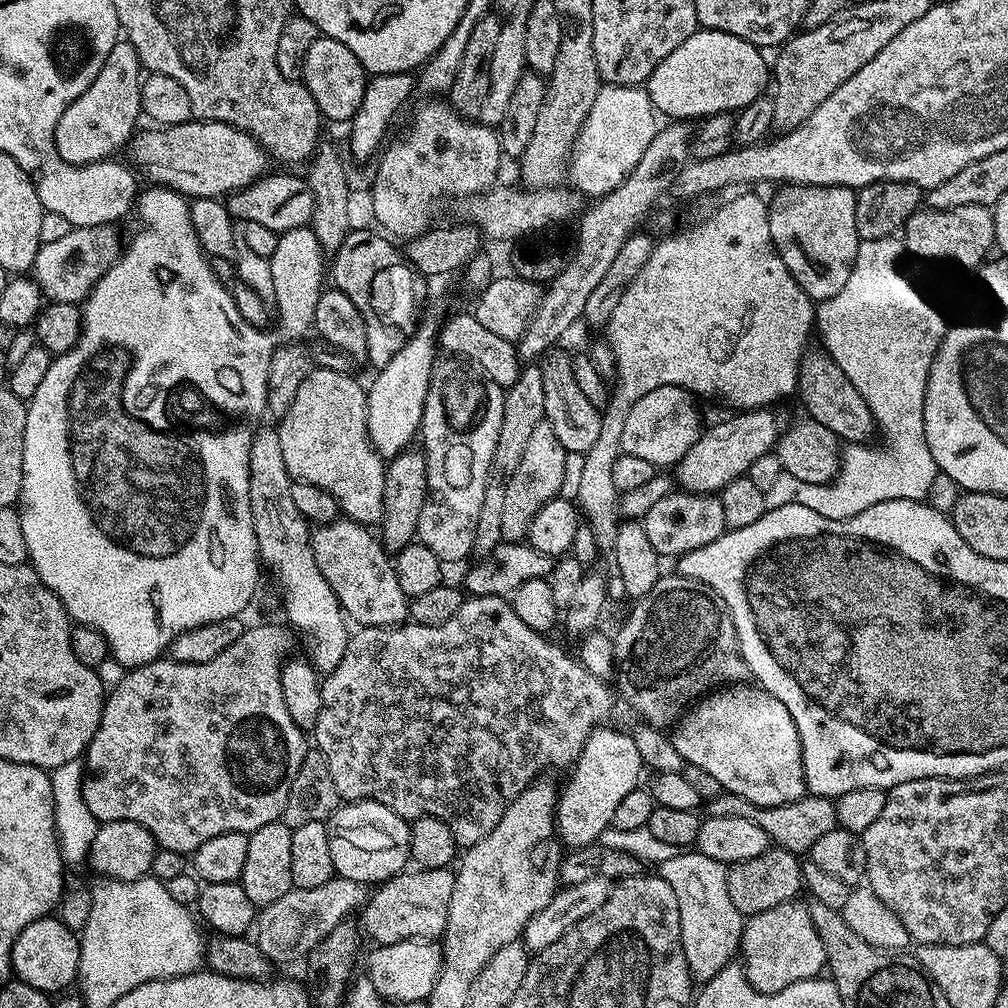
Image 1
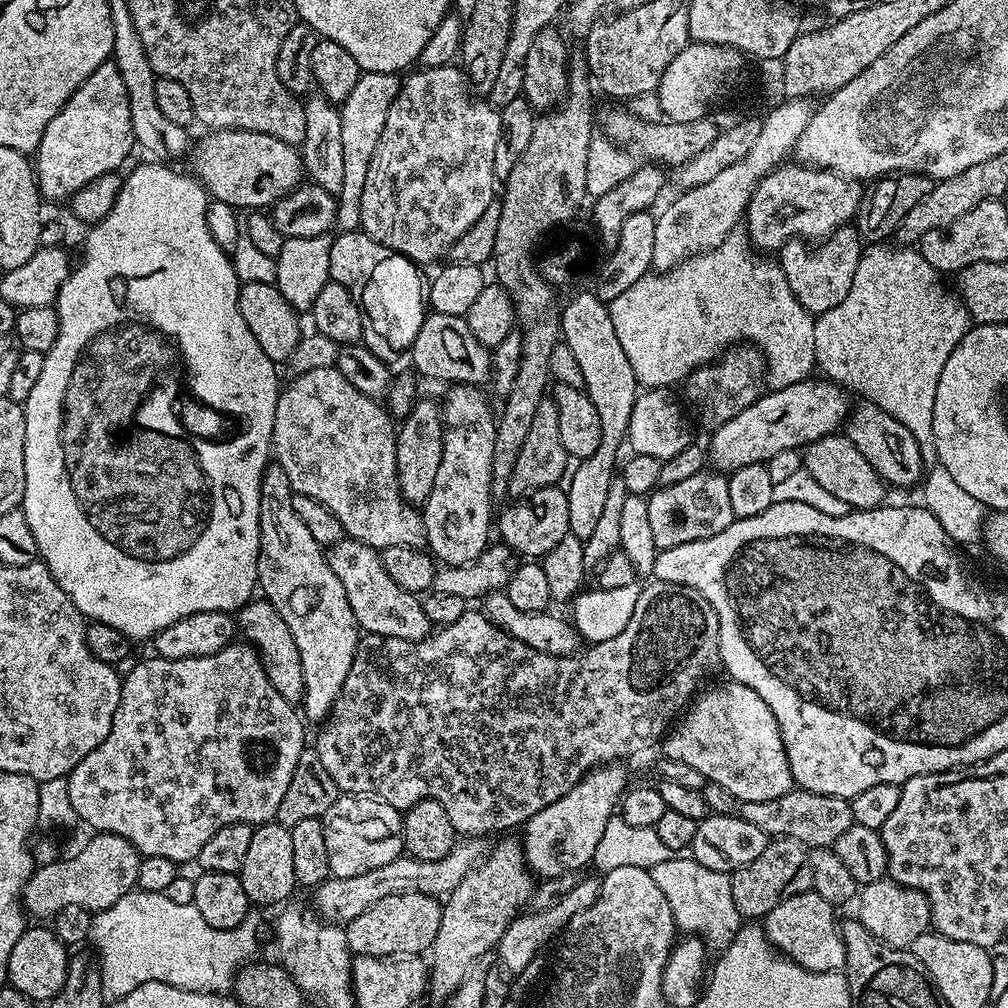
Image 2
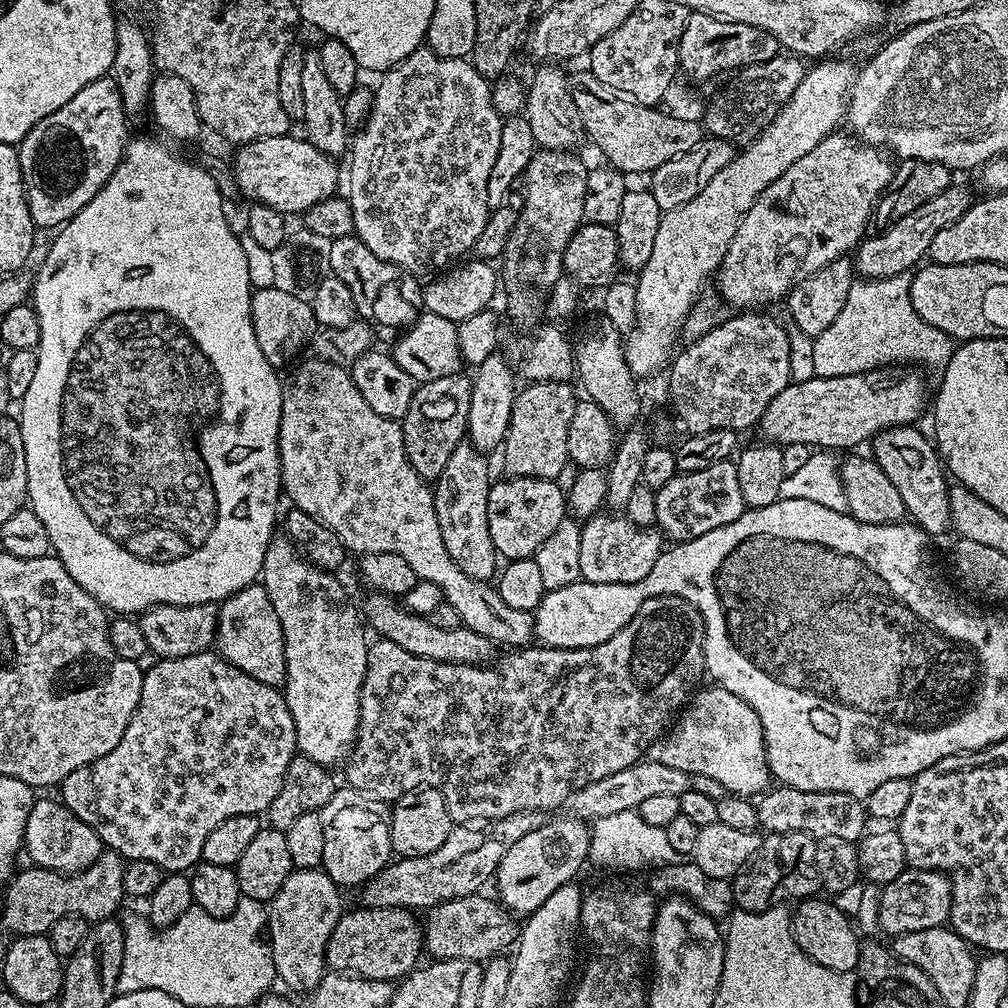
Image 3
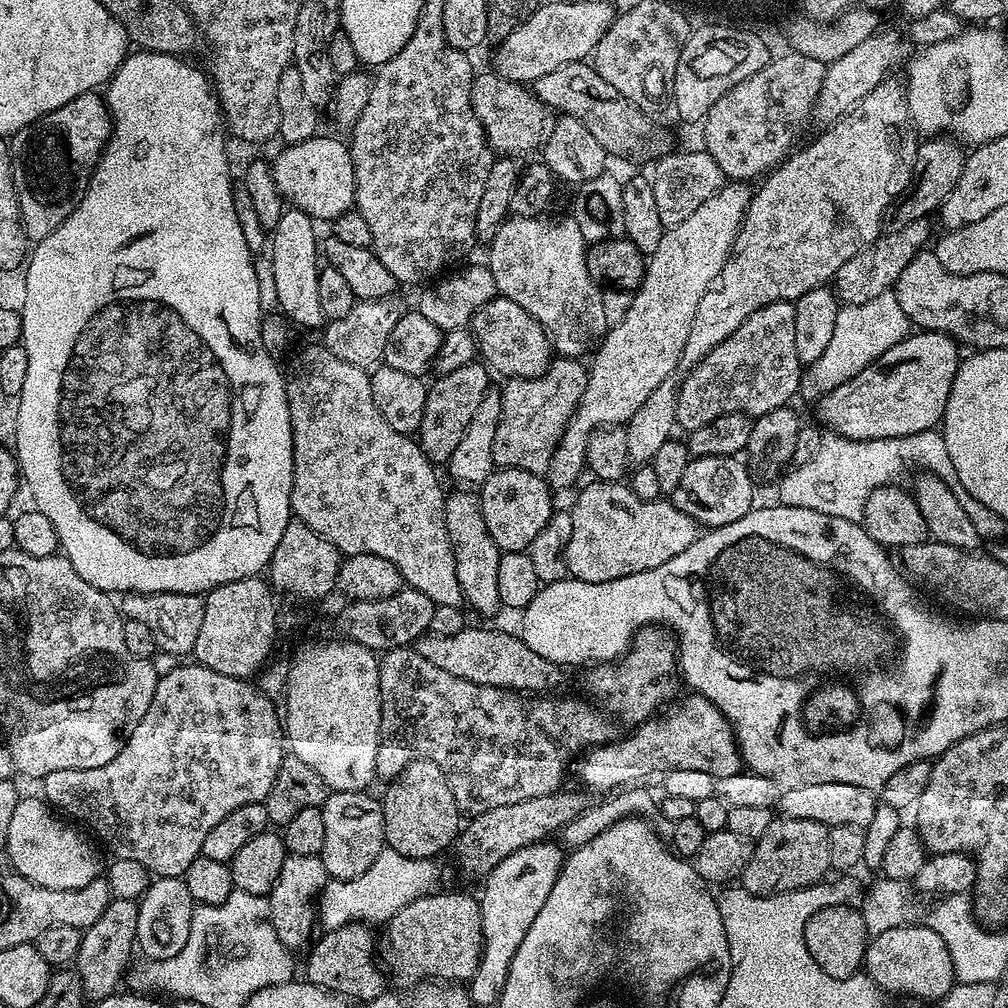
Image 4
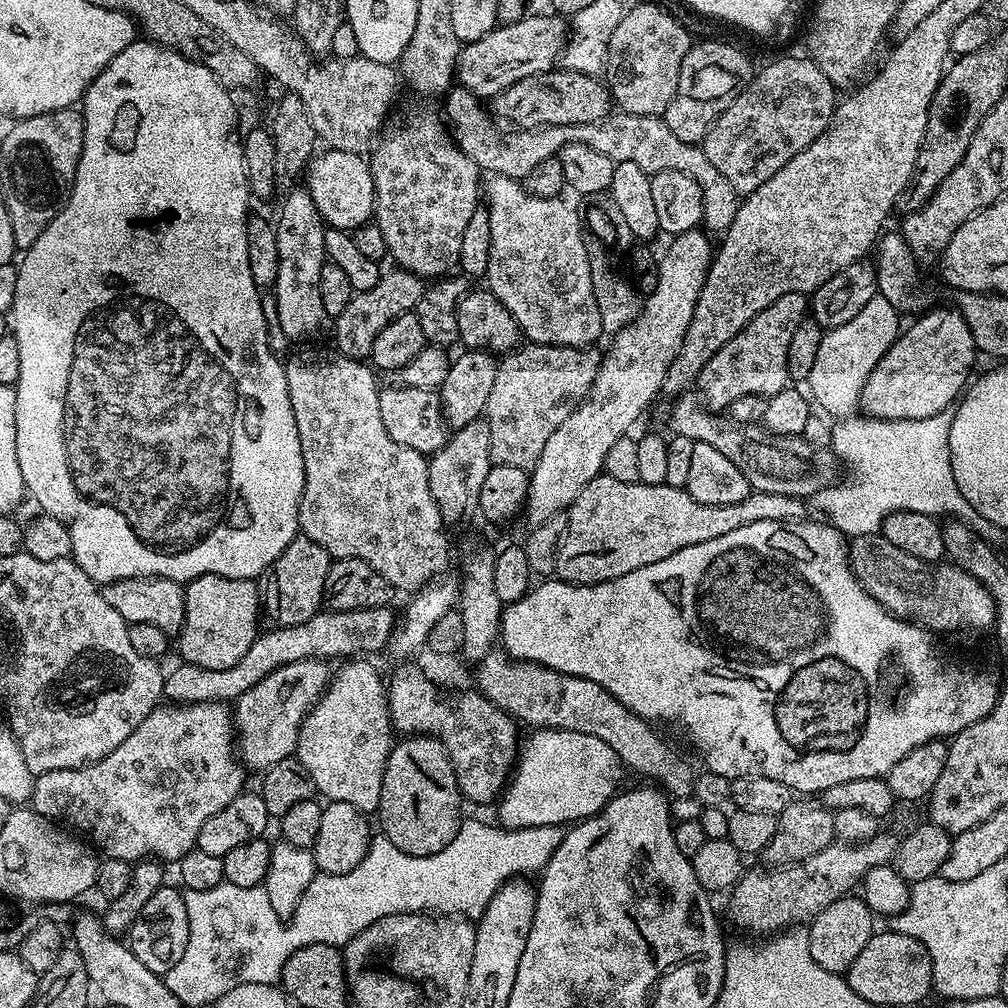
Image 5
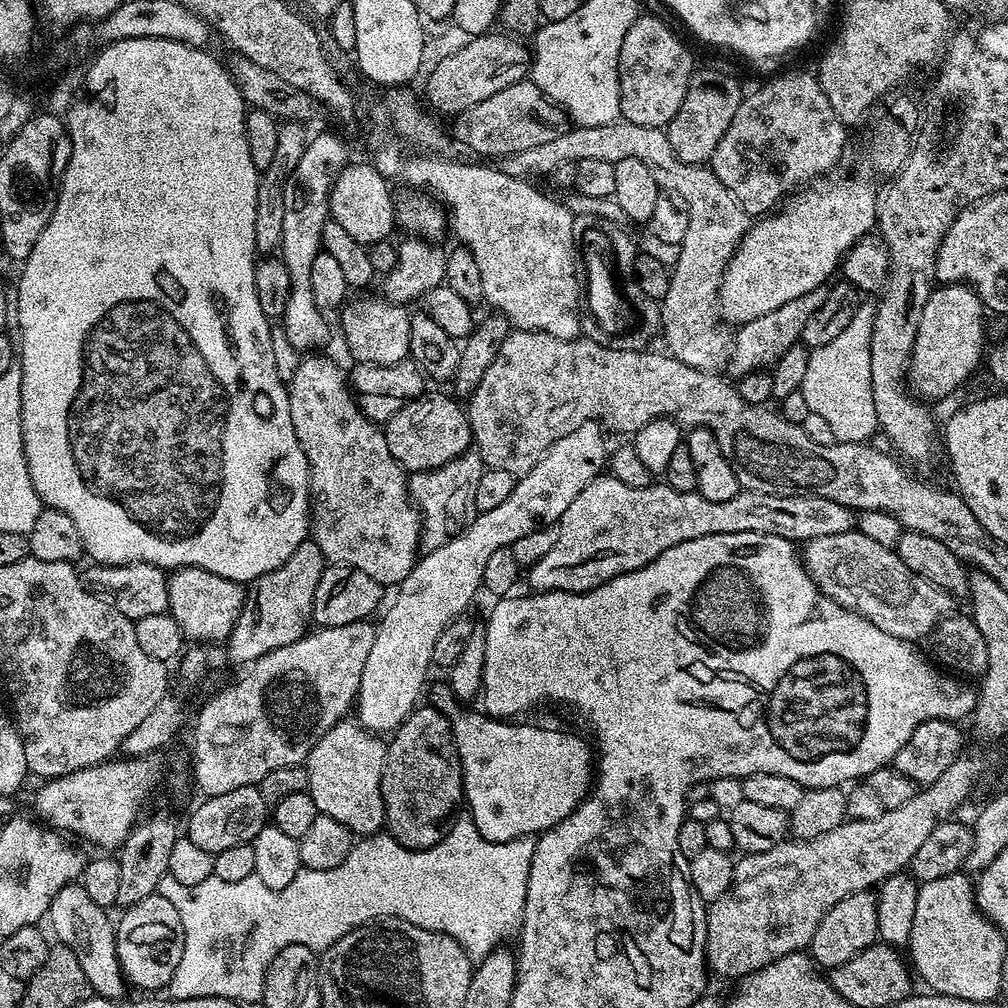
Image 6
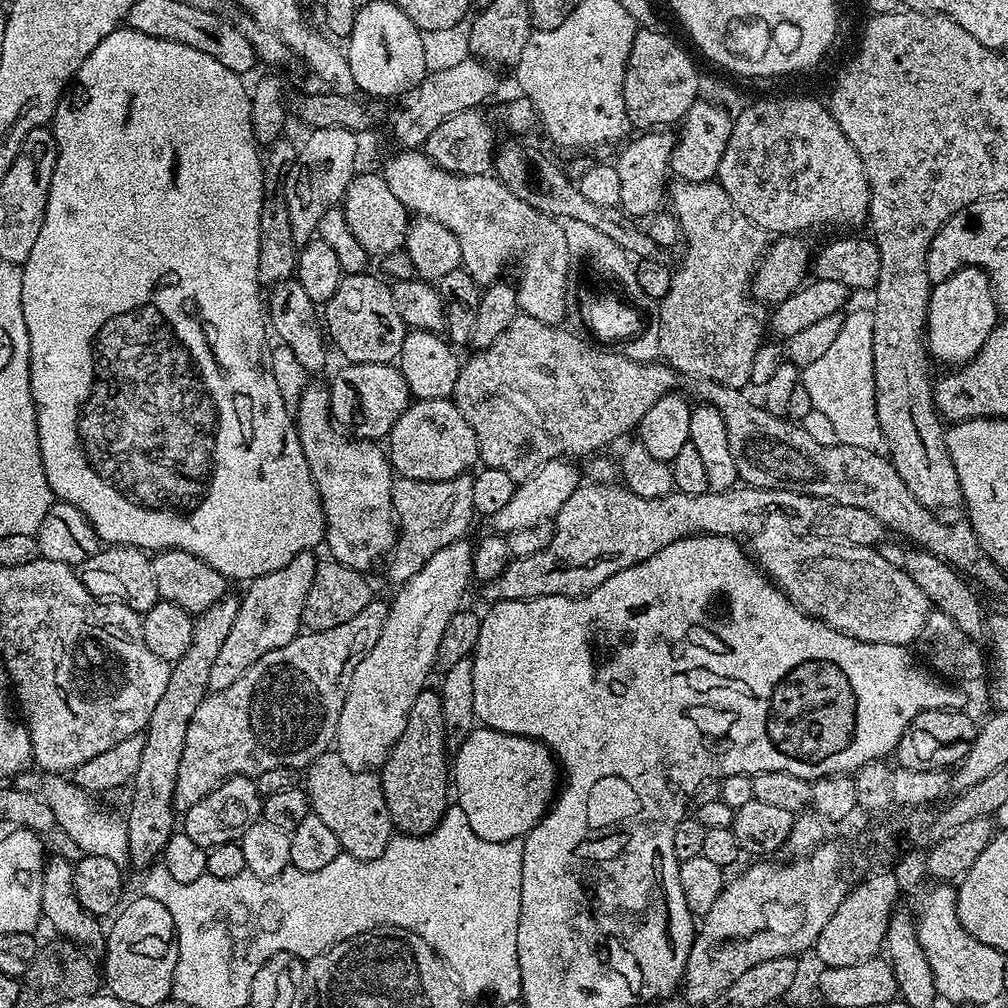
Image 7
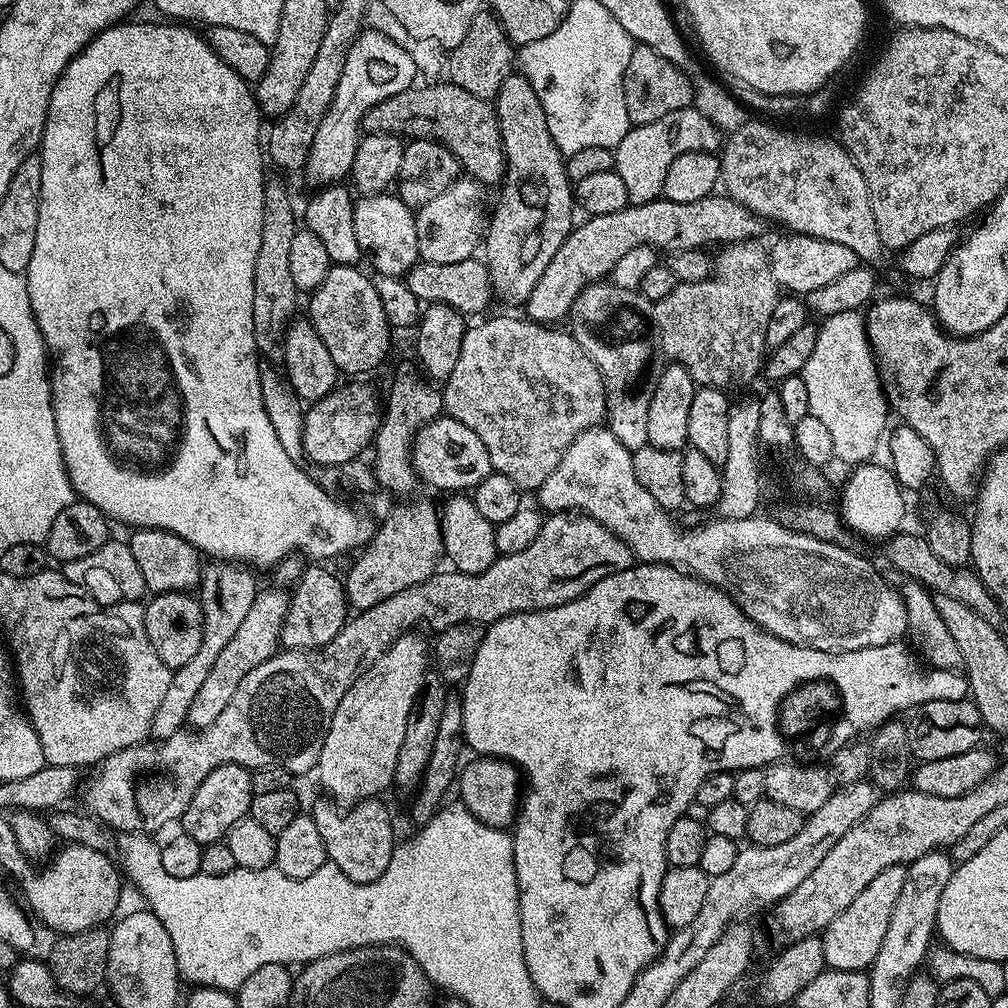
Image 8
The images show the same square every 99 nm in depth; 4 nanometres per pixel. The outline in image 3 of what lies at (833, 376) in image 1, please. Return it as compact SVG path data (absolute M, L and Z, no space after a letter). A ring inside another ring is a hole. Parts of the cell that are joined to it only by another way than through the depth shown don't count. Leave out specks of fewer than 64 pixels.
M903 424L901 428L887 428L871 441L871 459L894 482L898 494L902 494L904 511L929 537L936 538L952 528L950 514L949 477L942 457L933 441L919 432L919 427ZM945 476L945 477L944 477ZM948 479L948 480L947 480Z

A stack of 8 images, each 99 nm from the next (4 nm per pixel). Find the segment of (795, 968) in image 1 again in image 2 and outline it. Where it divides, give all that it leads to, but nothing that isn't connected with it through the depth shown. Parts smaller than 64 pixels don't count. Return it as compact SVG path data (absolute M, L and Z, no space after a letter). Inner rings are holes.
M811 890L793 891L770 914L763 917L762 927L772 947L782 956L801 964L808 972L838 972L846 962L846 946L840 937L838 916L826 898Z

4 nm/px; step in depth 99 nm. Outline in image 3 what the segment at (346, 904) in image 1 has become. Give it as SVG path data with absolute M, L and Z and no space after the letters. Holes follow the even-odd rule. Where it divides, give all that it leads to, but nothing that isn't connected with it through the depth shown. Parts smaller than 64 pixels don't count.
M519 812L510 814L501 820L482 820L470 824L456 824L452 829L450 838L434 850L434 854L425 856L406 856L396 858L389 863L387 868L382 869L373 880L369 880L363 889L363 907L366 908L407 908L409 910L427 910L454 898L470 896L481 891L484 883L491 881L496 875L496 867L502 862L506 850L514 846L514 842L519 842L521 838L526 838L530 830L539 828L542 823L541 813L538 812Z

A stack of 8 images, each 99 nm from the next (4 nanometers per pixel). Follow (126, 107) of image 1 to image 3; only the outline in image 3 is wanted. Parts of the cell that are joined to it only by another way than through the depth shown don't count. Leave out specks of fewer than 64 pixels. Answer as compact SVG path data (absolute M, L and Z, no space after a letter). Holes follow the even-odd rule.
M107 75L90 82L90 86L82 86L82 90L78 90L78 94L74 94L74 98L70 98L62 110L54 110L54 114L42 118L42 122L35 124L30 134L26 134L26 138L18 145L20 169L30 218L37 229L59 229L70 218L74 218L74 214L78 214L78 210L82 210L82 206L86 206L86 202L90 202L98 190L102 190L130 143L128 124L130 120L124 113L118 86L111 75Z

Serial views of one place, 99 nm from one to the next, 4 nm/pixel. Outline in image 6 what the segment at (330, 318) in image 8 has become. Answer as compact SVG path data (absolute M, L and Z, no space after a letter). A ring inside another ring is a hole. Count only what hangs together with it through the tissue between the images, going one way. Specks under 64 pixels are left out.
M360 294L355 298L349 299L344 307L339 309L340 328L344 331L344 340L348 343L348 348L352 351L353 361L361 364L381 364L382 366L390 366L397 364L403 360L409 359L410 356L410 326L412 325L412 316L407 307L393 304L387 298L376 296L364 296L368 294Z

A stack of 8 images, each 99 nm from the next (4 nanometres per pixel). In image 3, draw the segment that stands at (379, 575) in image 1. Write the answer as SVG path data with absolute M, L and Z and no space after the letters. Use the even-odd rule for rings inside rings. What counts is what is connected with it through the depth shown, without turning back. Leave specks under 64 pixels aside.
M383 594L369 595L369 600L362 604L362 616L367 627L377 637L394 642L394 646L402 646L402 650L410 650L410 654L418 654L418 658L430 658L436 662L447 664L476 664L488 651L494 648L491 640L482 634L474 634L474 630L463 626L450 630L441 630L434 626L428 617L419 616L408 611L399 599Z

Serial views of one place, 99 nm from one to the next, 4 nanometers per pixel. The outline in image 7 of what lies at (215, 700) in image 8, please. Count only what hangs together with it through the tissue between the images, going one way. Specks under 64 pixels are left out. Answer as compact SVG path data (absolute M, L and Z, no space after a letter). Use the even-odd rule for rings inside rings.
M312 550L294 554L286 566L257 576L245 587L248 589L240 596L238 618L234 618L234 626L230 626L230 634L226 634L226 642L222 642L222 650L218 650L218 658L214 658L214 666L210 670L208 686L212 692L226 690L226 686L234 683L248 667L258 662L258 658L270 654L270 650L286 646L295 636L301 635L306 594L310 594L310 586L314 586L316 555Z

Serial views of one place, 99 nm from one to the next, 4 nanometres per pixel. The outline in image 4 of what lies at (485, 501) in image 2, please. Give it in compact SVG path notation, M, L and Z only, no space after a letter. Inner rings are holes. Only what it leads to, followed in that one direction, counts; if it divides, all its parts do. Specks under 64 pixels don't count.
M472 490L456 491L460 492L449 491L445 495L444 517L454 550L458 586L467 607L472 607L480 616L492 616L502 608L498 598L498 562L502 553L494 538L490 538L490 530L486 530L486 518L482 518L479 495Z

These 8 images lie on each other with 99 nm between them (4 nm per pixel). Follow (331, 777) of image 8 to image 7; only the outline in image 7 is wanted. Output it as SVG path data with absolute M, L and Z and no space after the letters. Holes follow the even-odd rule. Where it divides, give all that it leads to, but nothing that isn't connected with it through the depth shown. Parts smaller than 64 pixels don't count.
M467 539L456 540L450 546L438 550L434 558L430 558L407 582L395 589L396 597L390 600L388 617L382 626L382 634L378 642L374 642L374 650L358 662L352 672L352 679L347 681L348 693L342 706L342 714L338 718L335 751L339 752L346 766L357 770L376 770L388 758L388 753L398 742L402 730L406 730L406 718L410 714L410 706L414 706L414 698L425 691L428 675L433 675L438 642L442 642L442 634L449 624L450 618L461 611L464 591L468 583L473 583L472 549L473 545Z

